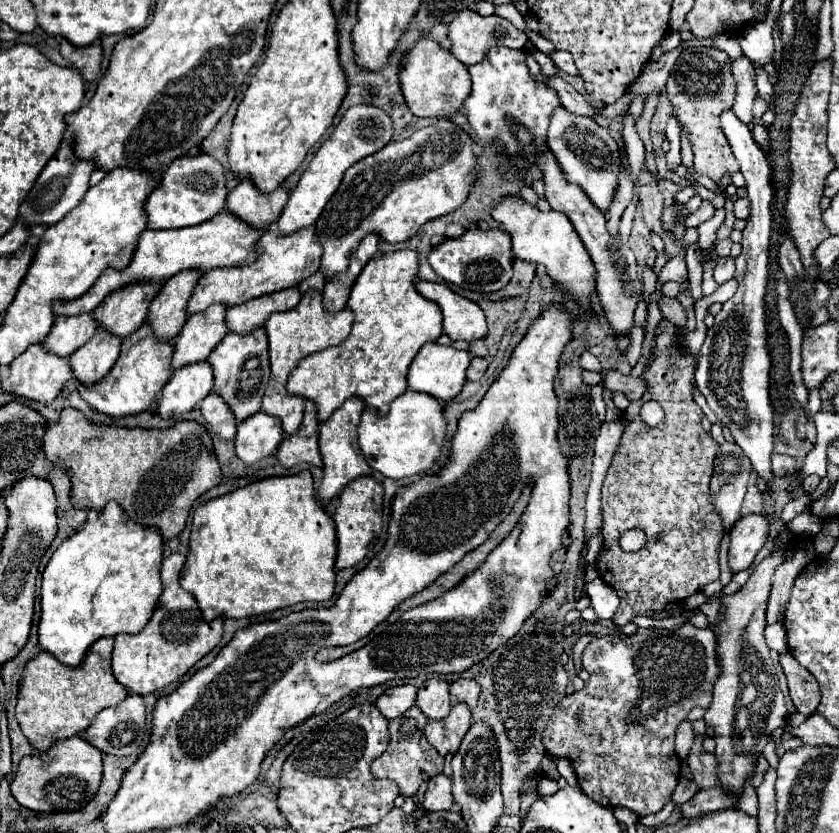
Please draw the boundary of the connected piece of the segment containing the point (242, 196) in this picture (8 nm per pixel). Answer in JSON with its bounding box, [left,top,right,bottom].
[226,178,288,228]

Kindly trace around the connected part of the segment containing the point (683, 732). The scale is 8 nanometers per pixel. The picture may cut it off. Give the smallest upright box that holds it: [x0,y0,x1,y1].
[676,720,692,760]

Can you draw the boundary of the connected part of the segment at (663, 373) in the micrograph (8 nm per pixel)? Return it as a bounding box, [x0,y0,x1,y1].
[596,320,724,626]

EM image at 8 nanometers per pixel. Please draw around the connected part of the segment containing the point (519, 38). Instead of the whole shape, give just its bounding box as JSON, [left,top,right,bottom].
[448,8,526,66]

